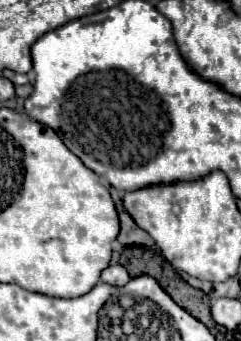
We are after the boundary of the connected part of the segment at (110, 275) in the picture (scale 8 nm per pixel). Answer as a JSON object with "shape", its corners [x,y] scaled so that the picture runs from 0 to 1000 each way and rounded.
{"shape":[[[452,777],[444,789],[427,789],[419,818],[436,830],[452,830],[452,836],[494,842],[494,836],[519,836],[535,824],[535,801],[527,801],[527,789],[510,777]]]}

